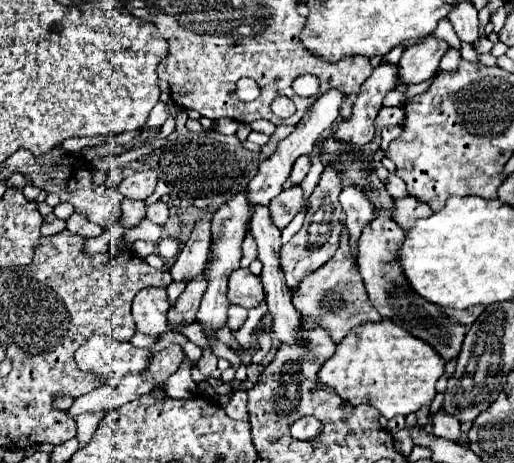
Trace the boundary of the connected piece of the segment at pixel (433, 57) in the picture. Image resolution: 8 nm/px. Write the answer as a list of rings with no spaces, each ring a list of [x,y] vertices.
[[[428,34],[422,42],[408,46],[398,62],[400,84],[418,84],[432,78],[438,72],[440,58],[448,48],[450,44],[434,34]]]

